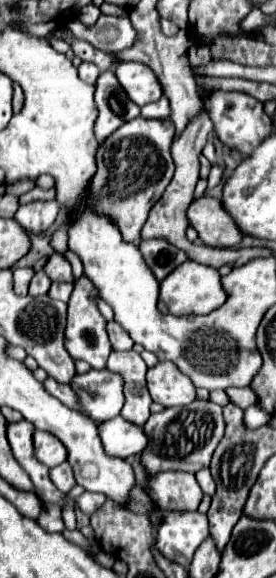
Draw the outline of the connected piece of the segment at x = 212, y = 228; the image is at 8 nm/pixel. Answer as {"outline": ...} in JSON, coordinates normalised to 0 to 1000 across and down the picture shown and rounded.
{"outline":[[[768,339],[696,346],[674,363],[674,377],[746,426],[841,429],[877,412],[877,405],[862,405],[862,394],[833,384],[826,370],[804,363],[797,346]]]}

